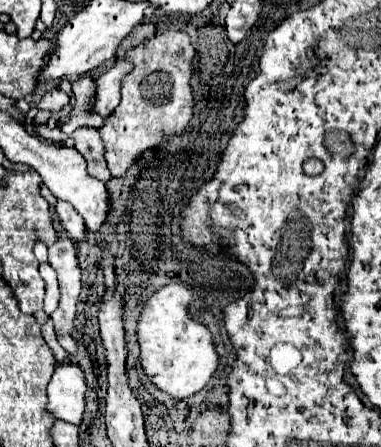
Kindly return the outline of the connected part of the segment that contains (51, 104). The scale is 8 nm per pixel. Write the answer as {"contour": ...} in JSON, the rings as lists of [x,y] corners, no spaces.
{"contour":[[[51,90],[51,92],[43,94],[43,98],[39,102],[39,108],[41,110],[51,110],[53,114],[57,114],[67,102],[69,102],[69,96],[63,90]]]}

